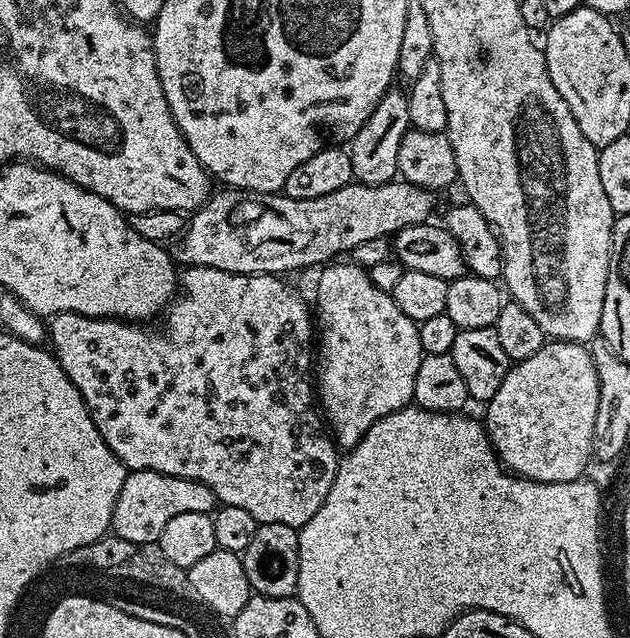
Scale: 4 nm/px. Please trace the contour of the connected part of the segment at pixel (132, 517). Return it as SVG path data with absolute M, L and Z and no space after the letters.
M133 469L122 483L110 529L115 536L130 539L130 543L138 547L151 545L159 542L166 523L170 523L174 515L186 515L186 511L211 514L217 505L214 491L202 483L149 469Z

